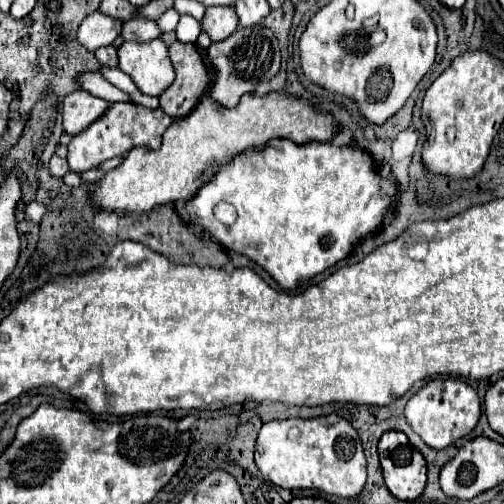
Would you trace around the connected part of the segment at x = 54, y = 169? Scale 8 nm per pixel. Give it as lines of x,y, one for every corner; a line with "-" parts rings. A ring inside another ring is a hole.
53,155
53,157
51,157
51,163
49,163
49,169
51,169
51,175
63,177
63,175
69,171
67,159
63,159
63,157
59,157
59,155

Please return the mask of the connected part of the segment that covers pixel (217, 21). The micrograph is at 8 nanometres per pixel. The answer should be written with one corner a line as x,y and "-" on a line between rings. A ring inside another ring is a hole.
209,7
201,25
211,41
219,41
227,39
239,27
239,19
233,7

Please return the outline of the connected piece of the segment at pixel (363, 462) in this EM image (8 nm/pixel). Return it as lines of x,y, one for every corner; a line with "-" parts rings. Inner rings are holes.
339,415
263,423
255,443
259,471
283,489
317,489
339,497
357,497
367,479
367,459
353,425

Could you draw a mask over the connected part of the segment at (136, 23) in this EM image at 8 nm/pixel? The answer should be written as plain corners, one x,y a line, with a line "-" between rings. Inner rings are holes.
131,19
123,25
123,33
121,37
125,41
139,41
139,43
145,43
145,41
153,41
157,37
161,37
161,29
157,25
157,21
153,19

